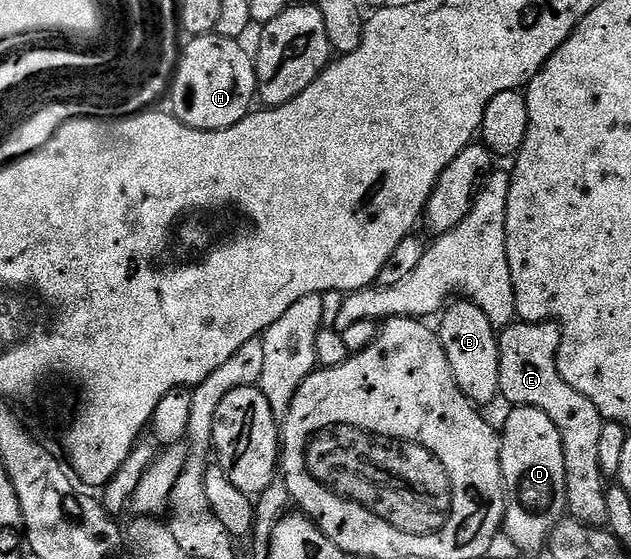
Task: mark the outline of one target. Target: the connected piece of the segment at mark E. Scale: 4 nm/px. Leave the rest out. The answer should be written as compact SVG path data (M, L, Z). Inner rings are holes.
M516 320L510 326L502 327L498 335L499 392L502 401L511 403L512 407L532 406L549 416L561 432L563 451L565 452L565 492L567 493L567 514L586 526L606 527L609 516L607 487L601 472L601 460L598 457L599 438L604 418L589 400L581 396L561 376L557 368L559 345L563 342L563 333L558 322L524 322Z

